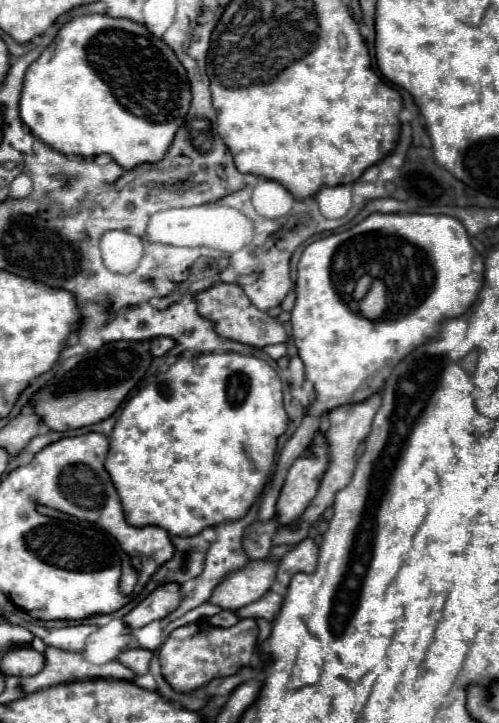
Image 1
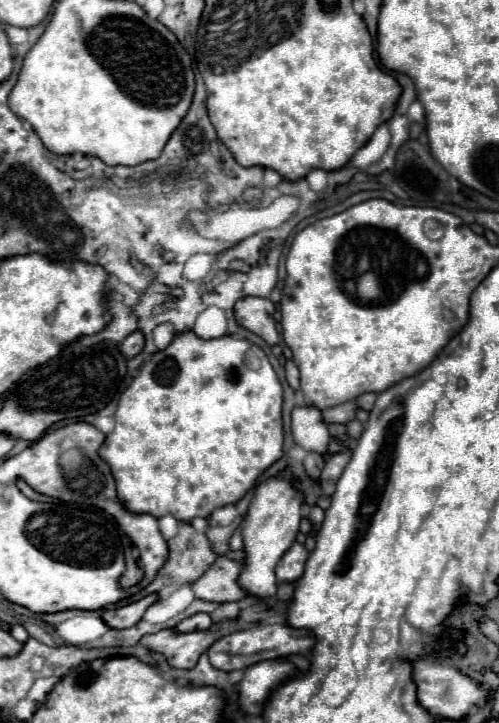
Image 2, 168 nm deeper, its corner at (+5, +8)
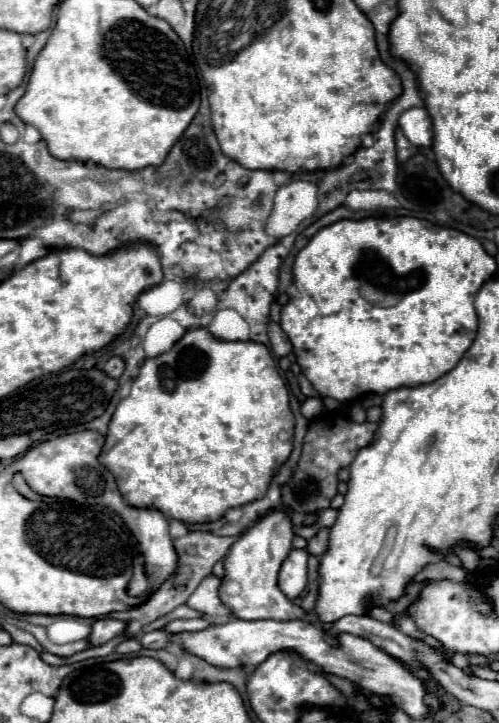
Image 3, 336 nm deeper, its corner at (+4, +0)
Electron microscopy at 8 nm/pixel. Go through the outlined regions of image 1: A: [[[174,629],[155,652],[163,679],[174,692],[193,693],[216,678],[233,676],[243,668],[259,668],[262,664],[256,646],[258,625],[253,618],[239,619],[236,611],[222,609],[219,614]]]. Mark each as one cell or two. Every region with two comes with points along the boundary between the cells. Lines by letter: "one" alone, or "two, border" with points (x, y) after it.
A: two, border (207, 618), (211, 624), (220, 627), (228, 627), (240, 619)

